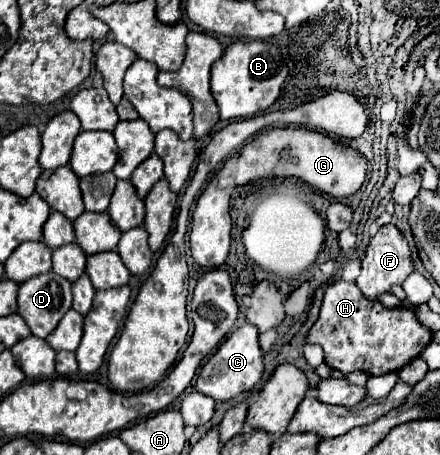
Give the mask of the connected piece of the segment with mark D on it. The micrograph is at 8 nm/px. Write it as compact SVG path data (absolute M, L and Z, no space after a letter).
M55 272L29 278L17 292L17 314L27 322L37 338L55 330L59 320L71 308L71 282Z

